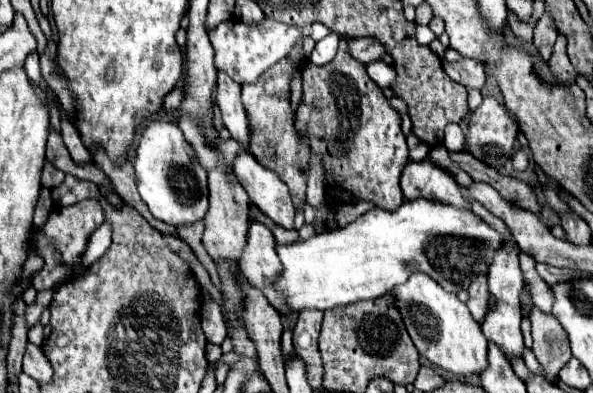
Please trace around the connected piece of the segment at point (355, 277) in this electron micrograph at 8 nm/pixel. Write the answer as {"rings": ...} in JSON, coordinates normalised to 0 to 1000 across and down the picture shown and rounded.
{"rings":[[[698,506],[681,511],[675,532],[651,537],[651,532],[627,532],[604,552],[600,562],[587,567],[583,578],[567,578],[556,588],[543,588],[530,598],[519,613],[499,613],[482,623],[465,623],[469,654],[476,664],[476,695],[462,715],[462,735],[479,756],[489,791],[503,796],[513,786],[563,786],[580,781],[600,766],[631,761],[658,740],[661,730],[681,720],[688,700],[695,695],[695,679],[705,690],[715,690],[732,715],[739,715],[752,740],[772,746],[779,735],[789,735],[789,725],[823,690],[823,674],[833,654],[833,623],[836,634],[847,623],[847,598],[840,598],[833,583],[826,583],[809,552],[803,552],[796,537],[776,537],[762,522],[722,511],[722,506]]]}

